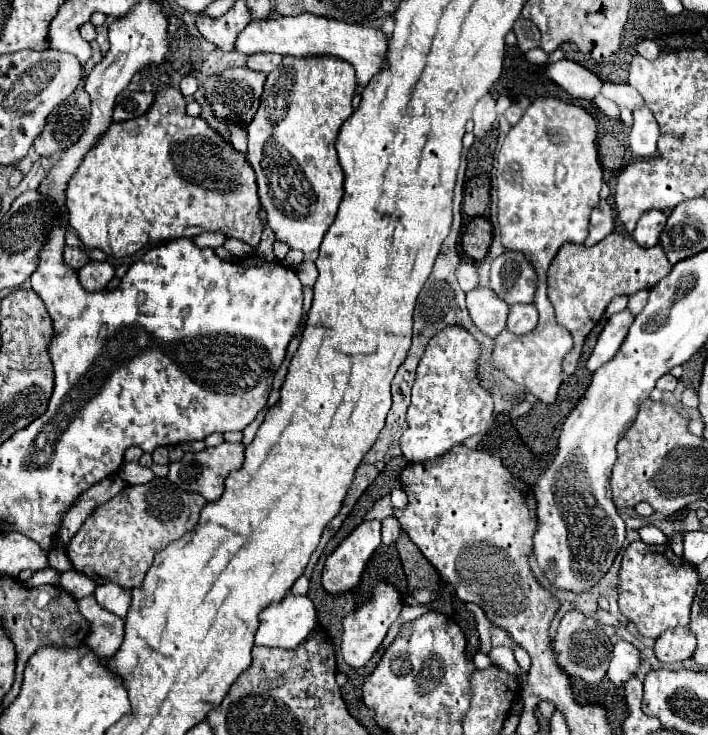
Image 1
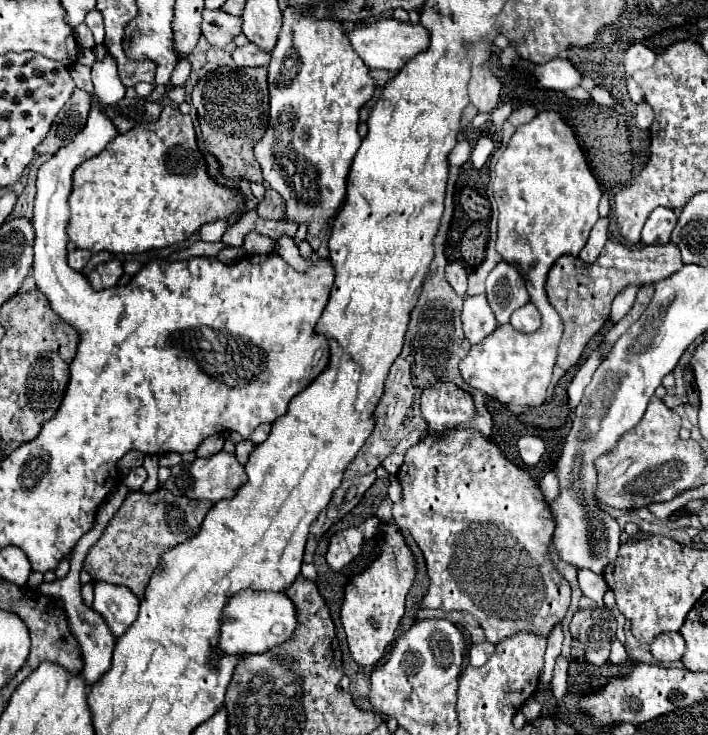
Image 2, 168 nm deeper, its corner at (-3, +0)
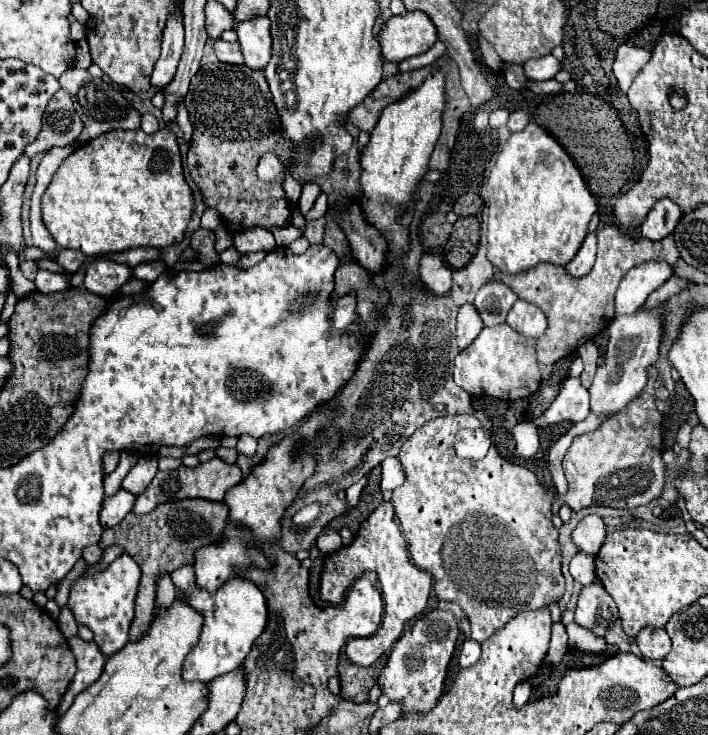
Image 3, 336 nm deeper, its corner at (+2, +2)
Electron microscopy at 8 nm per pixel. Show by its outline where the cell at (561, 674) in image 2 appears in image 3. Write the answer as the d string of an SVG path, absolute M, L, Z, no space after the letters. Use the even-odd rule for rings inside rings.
M553 623L551 645L549 645L549 651L547 651L547 663L549 663L549 665L559 665L561 659L565 657L565 651L567 651L565 625L563 625L563 623Z

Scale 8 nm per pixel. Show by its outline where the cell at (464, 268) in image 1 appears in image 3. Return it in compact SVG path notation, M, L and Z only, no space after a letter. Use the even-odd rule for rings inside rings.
M423 255L419 269L421 269L421 279L429 291L433 291L437 295L445 295L451 291L451 285L453 285L451 273L453 271L449 269L449 265L445 265L445 261L441 261L439 257L433 257L433 255Z

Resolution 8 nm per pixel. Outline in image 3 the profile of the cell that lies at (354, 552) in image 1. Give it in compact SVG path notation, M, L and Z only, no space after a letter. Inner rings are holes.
M327 531L327 533L321 533L319 535L319 539L317 539L317 547L319 547L319 551L323 551L323 553L335 553L335 551L339 551L341 549L341 535L337 533L337 531Z

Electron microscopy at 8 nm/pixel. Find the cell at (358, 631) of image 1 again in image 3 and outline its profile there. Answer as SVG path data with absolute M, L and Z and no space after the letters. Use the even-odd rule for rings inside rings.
M381 503L369 515L349 547L343 547L339 553L327 557L321 575L321 599L329 601L331 605L343 603L351 583L355 583L355 579L365 571L375 571L383 581L383 599L387 601L387 613L383 613L383 623L377 633L371 637L353 637L345 645L347 657L363 667L375 663L385 651L391 649L391 645L399 639L405 623L425 609L431 591L431 575L415 567L409 559L407 543L399 525L395 523L391 503Z

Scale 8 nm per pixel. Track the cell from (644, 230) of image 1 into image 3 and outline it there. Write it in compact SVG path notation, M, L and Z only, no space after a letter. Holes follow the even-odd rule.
M661 199L651 207L649 215L645 217L641 225L641 233L645 239L659 241L673 233L681 217L683 217L683 211L671 199Z

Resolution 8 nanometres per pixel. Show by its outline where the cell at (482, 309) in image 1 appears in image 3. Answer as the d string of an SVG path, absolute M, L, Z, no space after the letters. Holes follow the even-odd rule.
M465 303L459 307L457 315L457 345L459 349L465 349L473 343L473 339L481 333L483 321L477 315L477 309L473 309L473 303Z

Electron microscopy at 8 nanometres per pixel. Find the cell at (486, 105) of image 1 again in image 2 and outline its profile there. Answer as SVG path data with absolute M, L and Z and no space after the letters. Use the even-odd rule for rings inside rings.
M480 65L472 69L468 93L470 93L470 101L478 107L480 113L494 111L500 97L500 81L494 77L488 65Z

